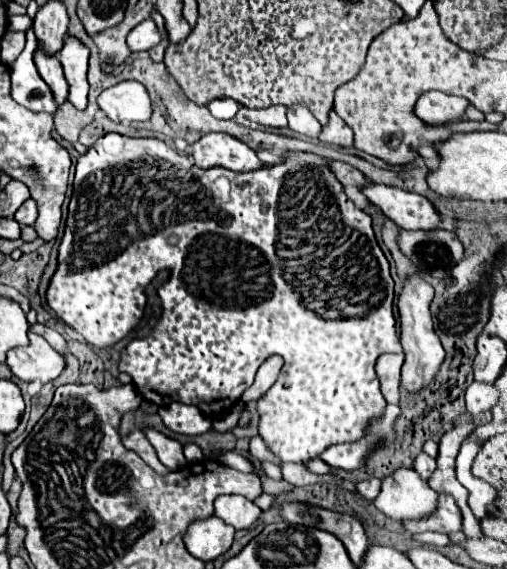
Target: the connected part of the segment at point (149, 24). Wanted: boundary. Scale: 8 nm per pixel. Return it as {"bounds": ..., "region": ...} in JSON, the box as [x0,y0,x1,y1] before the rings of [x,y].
{"bounds":[127,19,161,51],"region":[[[147,19],[143,23],[139,23],[129,35],[127,35],[127,45],[131,51],[147,51],[151,47],[155,47],[161,41],[157,25],[153,19]]]}

